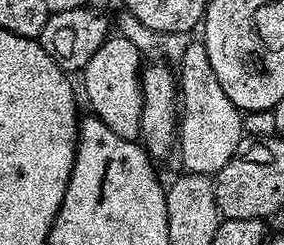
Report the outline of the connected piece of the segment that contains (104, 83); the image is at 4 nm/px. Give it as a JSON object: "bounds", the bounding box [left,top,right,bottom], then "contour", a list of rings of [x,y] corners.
{"bounds":[84,33,142,140],"contour":[[[119,33],[109,34],[108,38],[98,45],[94,55],[84,67],[84,95],[92,106],[91,114],[106,125],[113,133],[123,139],[139,140],[140,121],[142,119],[142,89],[140,73],[142,70],[142,52],[133,41]]]}

